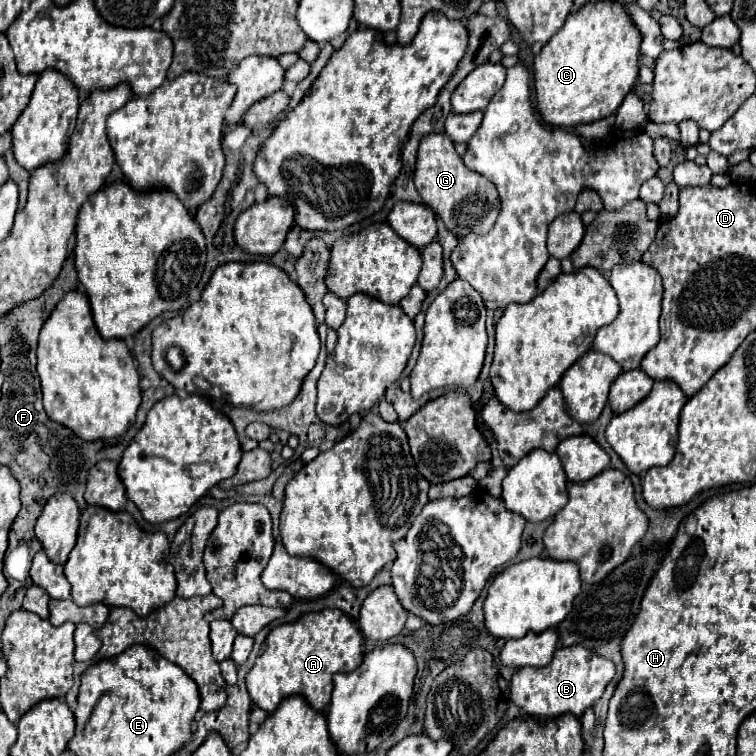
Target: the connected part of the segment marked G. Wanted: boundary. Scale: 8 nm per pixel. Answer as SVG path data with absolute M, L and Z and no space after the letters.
M428 134L420 142L414 184L422 196L422 202L428 204L444 222L444 226L458 238L468 234L490 232L498 214L500 214L500 196L496 186L488 182L488 178L468 170L462 158L454 150L454 142L448 140L446 134Z

